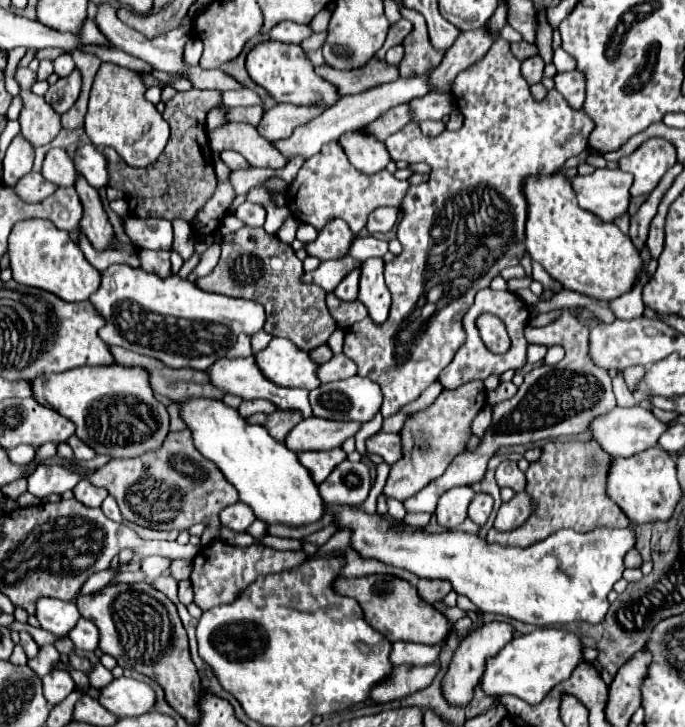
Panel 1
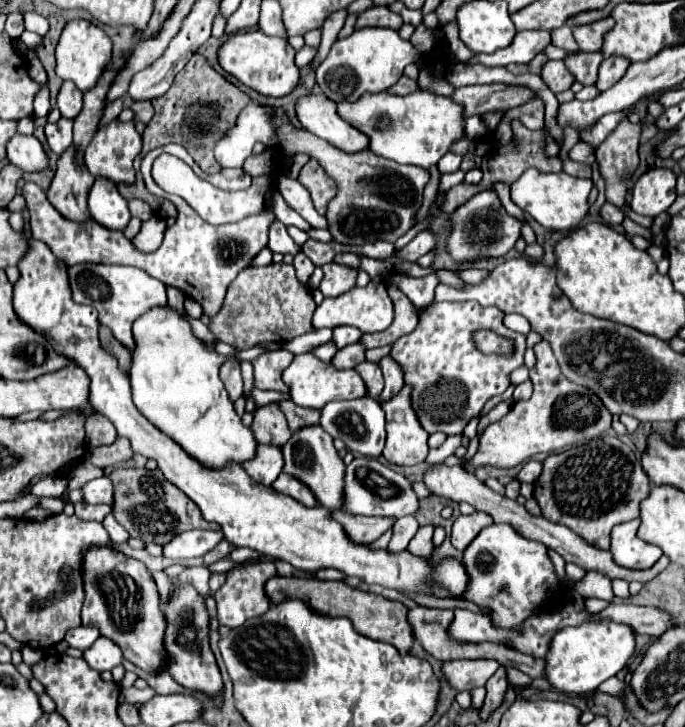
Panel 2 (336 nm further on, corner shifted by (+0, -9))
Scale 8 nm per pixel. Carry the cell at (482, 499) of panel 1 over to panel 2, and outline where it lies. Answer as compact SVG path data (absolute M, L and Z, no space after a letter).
M507 524L485 526L467 546L463 562L471 574L471 590L467 590L465 598L479 606L489 606L491 620L497 626L519 628L527 616L551 606L553 602L549 600L555 598L559 602L565 598L563 588L557 584L547 548L539 542L525 540Z

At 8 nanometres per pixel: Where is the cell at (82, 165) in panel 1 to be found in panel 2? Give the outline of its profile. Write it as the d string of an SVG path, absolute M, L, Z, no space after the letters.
M107 178L95 180L89 192L89 212L99 224L111 226L111 230L123 230L131 218L127 200L117 192L115 184Z

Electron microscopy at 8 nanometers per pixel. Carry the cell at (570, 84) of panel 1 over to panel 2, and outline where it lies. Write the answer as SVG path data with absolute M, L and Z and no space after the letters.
M607 58L601 62L599 66L599 76L597 76L597 82L593 84L599 92L611 88L621 76L623 76L623 70L627 70L631 62L627 62L625 58Z

